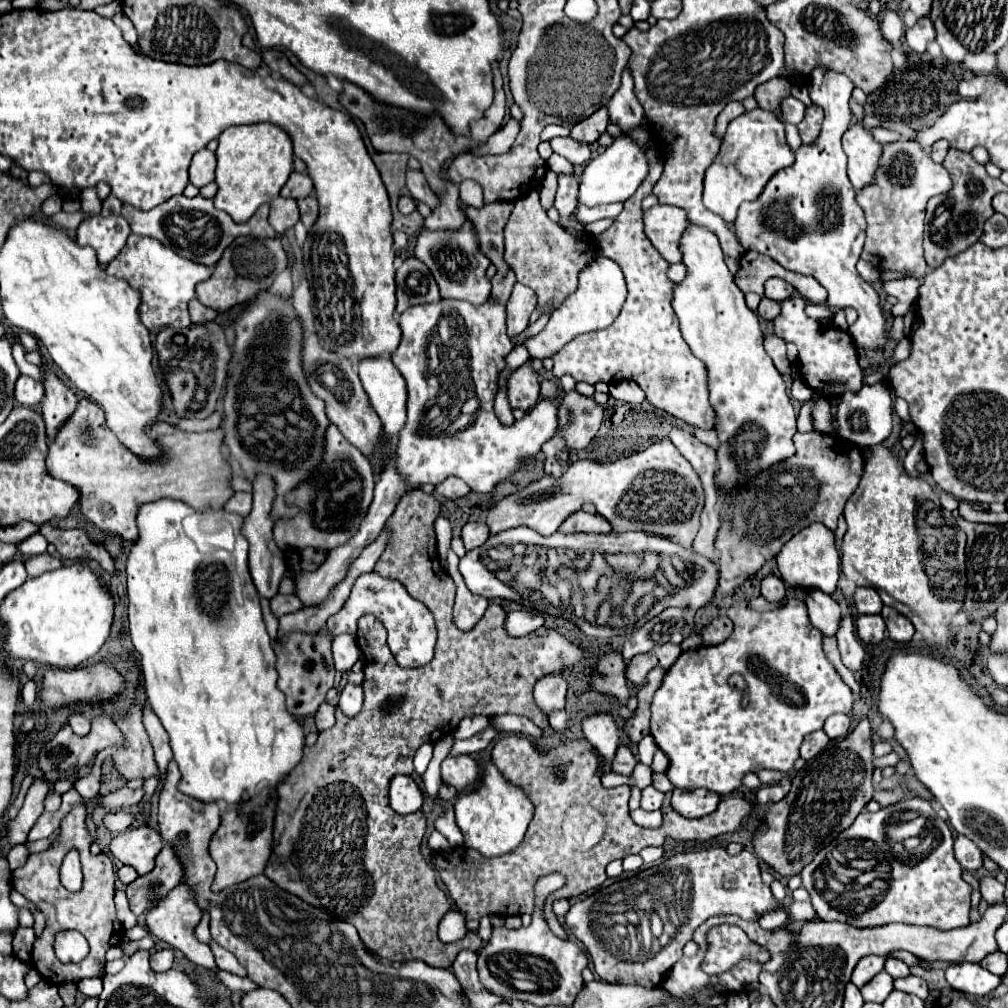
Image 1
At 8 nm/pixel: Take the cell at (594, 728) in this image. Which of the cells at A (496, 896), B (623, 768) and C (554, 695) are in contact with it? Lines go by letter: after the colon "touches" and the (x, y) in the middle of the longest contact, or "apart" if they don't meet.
A: touches (592, 746)
B: touches (615, 753)
C: apart

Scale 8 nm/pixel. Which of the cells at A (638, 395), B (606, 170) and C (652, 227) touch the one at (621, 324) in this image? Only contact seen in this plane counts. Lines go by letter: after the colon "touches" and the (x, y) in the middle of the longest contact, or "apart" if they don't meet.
A: touches (634, 382)
B: touches (644, 179)
C: touches (652, 242)

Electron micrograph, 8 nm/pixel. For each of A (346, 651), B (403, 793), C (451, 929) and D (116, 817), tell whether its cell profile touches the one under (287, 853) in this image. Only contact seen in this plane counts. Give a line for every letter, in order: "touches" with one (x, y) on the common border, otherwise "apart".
A: touches (357, 645)
B: touches (388, 796)
C: touches (437, 928)
D: apart

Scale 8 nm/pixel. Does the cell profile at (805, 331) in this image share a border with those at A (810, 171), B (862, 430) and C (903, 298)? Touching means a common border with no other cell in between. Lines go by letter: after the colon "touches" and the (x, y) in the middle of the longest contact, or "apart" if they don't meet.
A: touches (852, 339)
B: touches (851, 390)
C: apart

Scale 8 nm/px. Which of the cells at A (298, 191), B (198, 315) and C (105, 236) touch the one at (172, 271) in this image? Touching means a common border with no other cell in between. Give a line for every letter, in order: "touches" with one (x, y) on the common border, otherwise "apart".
A: apart
B: touches (188, 311)
C: touches (120, 251)

